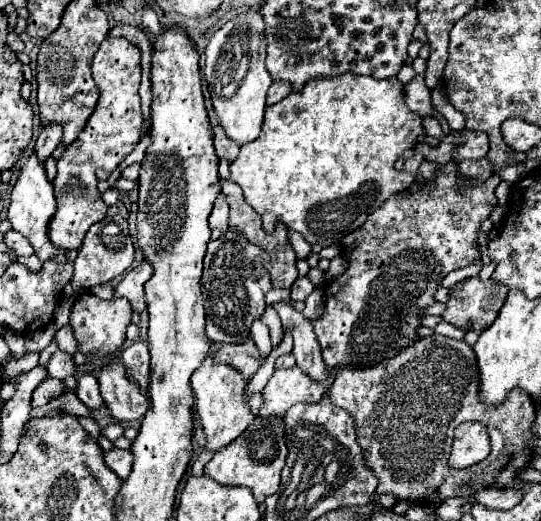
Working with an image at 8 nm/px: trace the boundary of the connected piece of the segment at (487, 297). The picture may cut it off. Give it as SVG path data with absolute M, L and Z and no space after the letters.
M466 278L450 288L450 298L446 302L446 310L442 312L442 318L444 322L450 322L464 332L482 332L496 320L506 294L508 288L492 278Z

